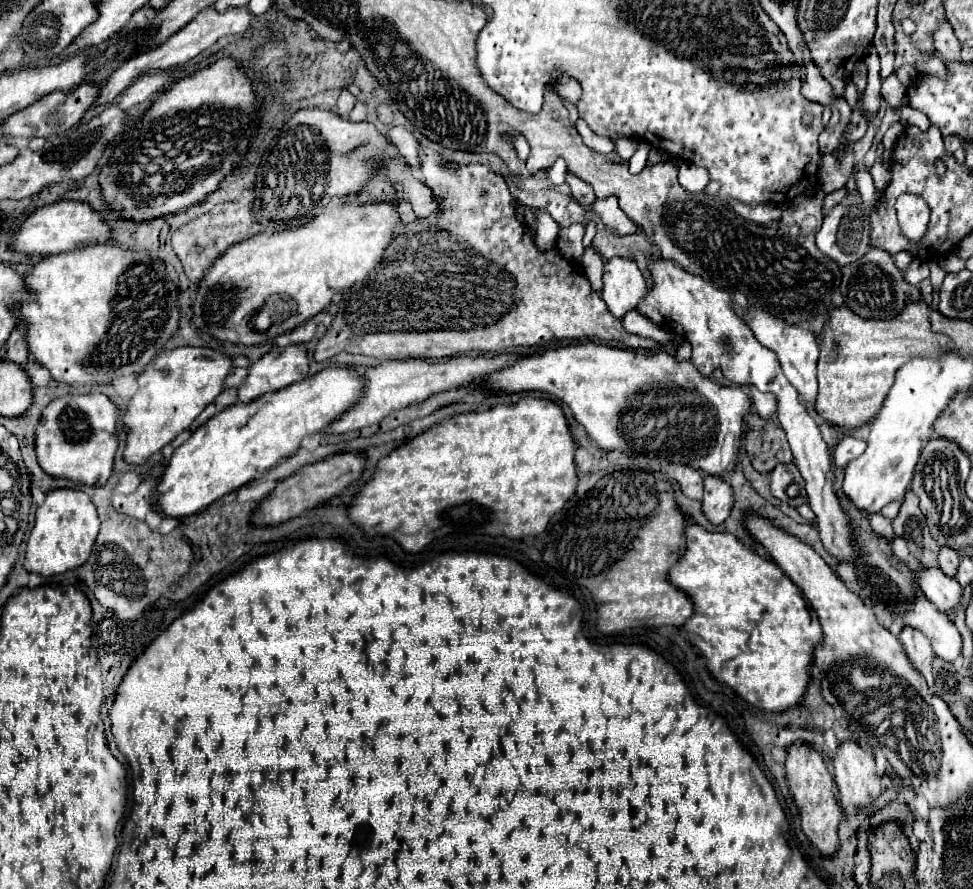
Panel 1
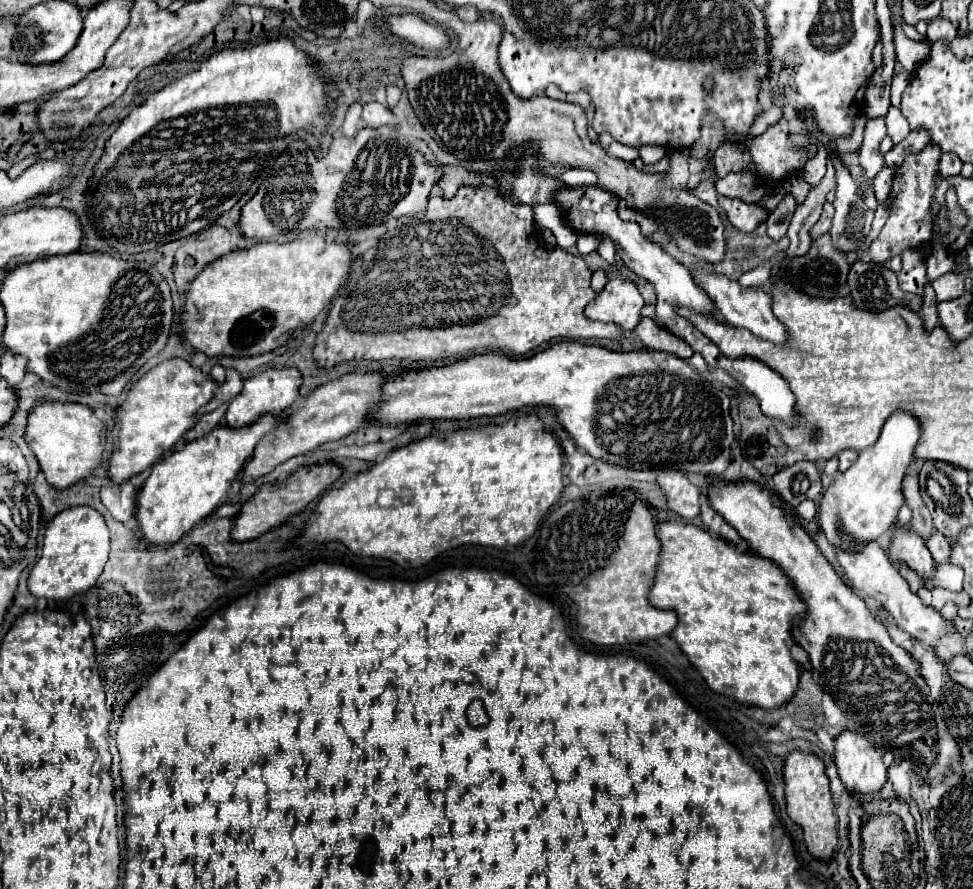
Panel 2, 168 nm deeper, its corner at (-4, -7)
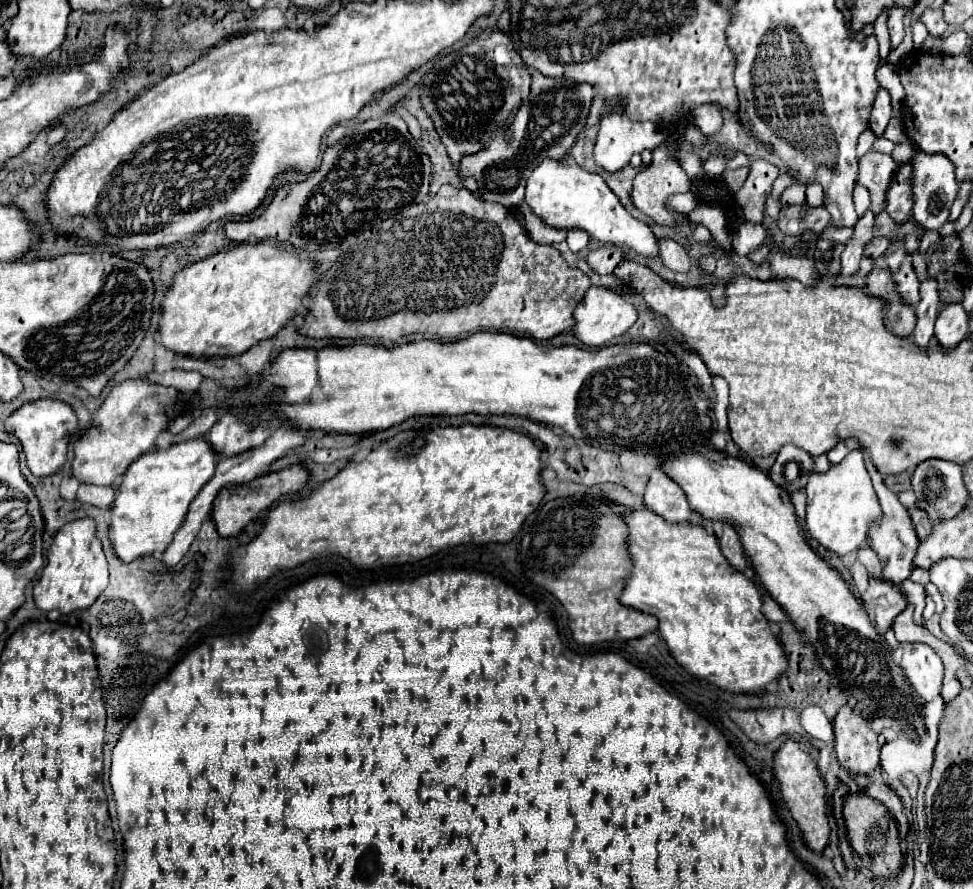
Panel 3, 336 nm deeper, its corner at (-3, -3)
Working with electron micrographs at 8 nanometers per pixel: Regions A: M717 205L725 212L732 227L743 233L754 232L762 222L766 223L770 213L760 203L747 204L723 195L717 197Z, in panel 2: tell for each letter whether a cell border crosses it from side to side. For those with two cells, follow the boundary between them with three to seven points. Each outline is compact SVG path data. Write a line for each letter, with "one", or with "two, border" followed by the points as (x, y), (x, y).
A: one

